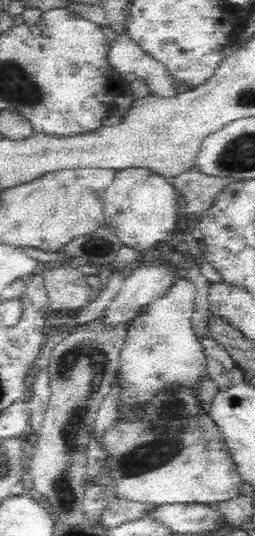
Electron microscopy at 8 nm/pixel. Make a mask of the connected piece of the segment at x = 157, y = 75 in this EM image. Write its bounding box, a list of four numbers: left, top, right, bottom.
[110,33,188,99]

